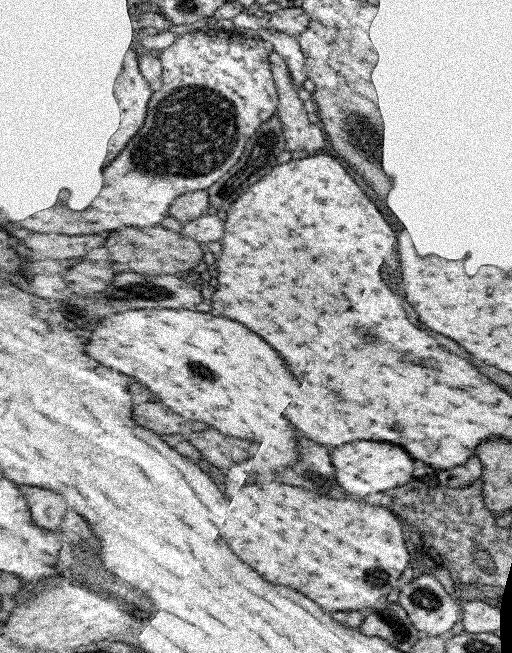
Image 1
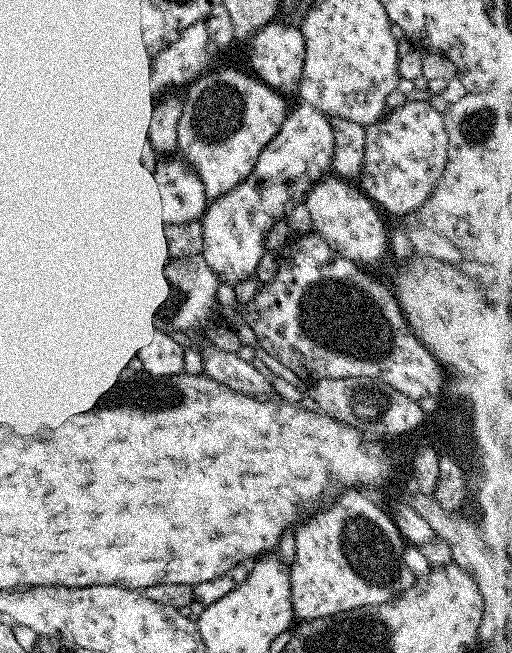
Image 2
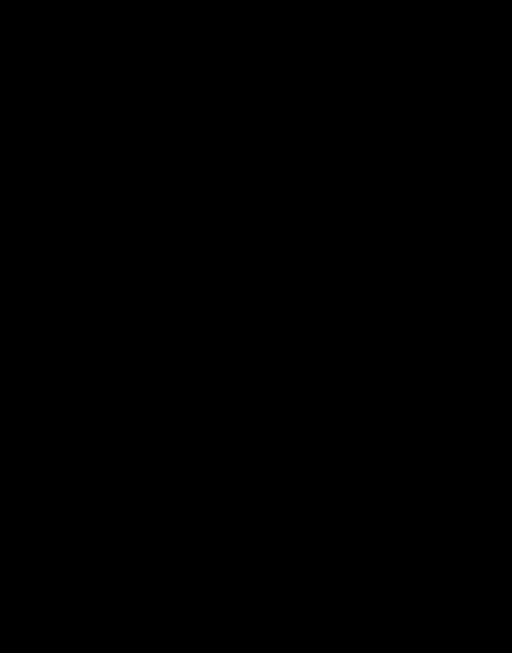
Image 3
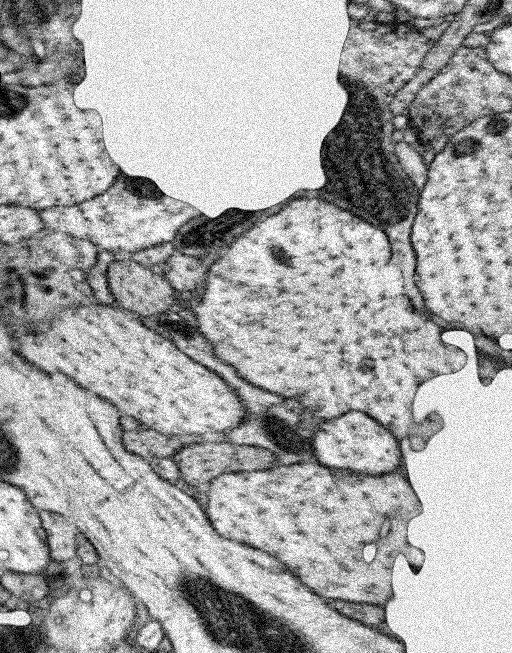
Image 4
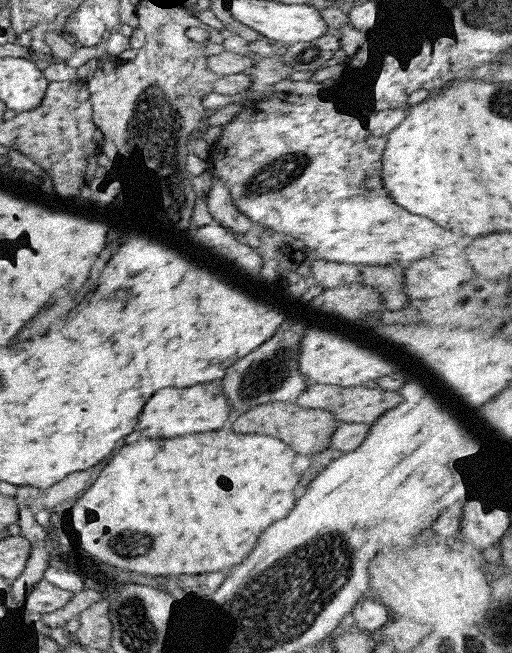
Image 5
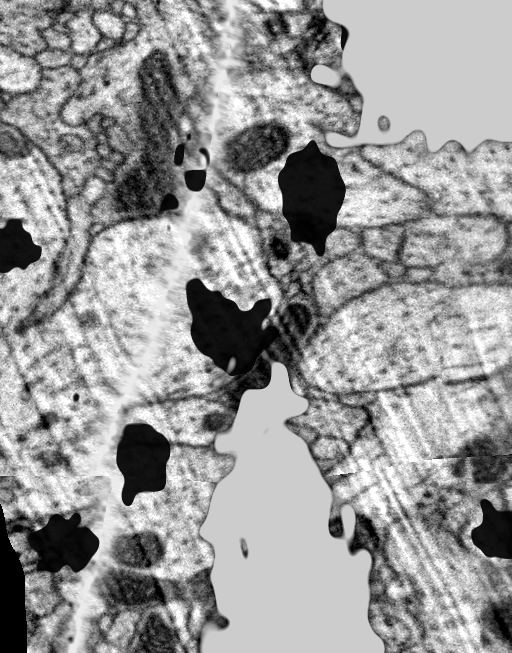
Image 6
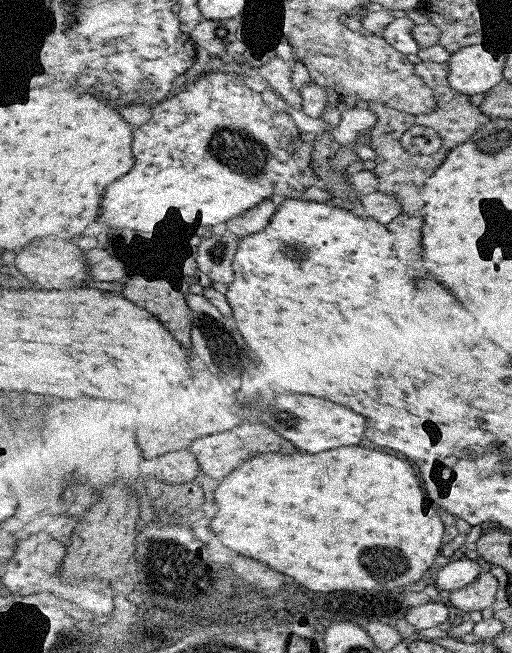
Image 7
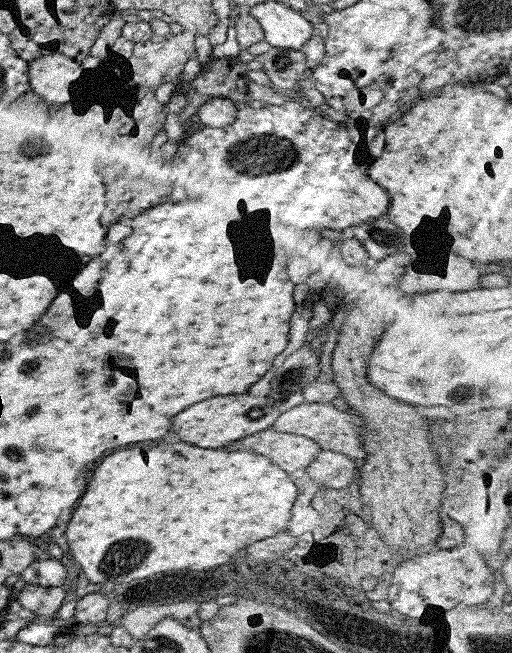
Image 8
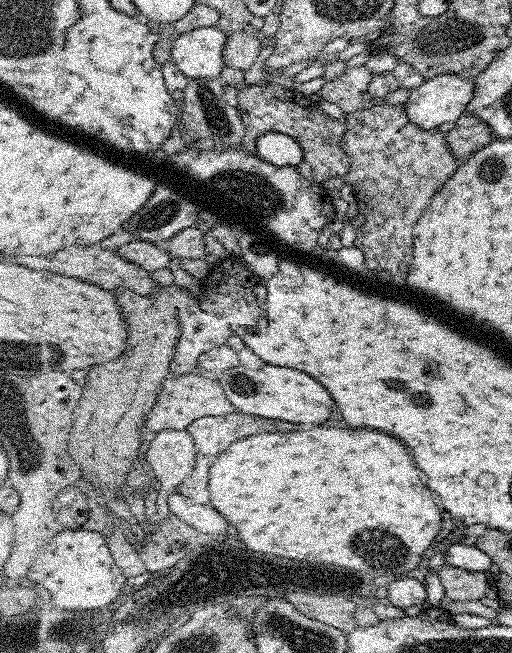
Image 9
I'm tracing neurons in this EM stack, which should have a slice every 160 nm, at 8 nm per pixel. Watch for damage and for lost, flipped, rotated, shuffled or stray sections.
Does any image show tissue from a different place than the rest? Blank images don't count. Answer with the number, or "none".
2

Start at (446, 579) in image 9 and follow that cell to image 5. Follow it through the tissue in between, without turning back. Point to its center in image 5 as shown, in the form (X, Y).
(7, 557)

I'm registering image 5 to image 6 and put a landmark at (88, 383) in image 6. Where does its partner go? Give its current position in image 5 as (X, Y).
(115, 358)

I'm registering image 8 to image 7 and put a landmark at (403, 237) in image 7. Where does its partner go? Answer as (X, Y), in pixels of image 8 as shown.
(117, 236)

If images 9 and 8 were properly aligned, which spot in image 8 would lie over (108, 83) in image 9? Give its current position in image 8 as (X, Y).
(388, 60)

